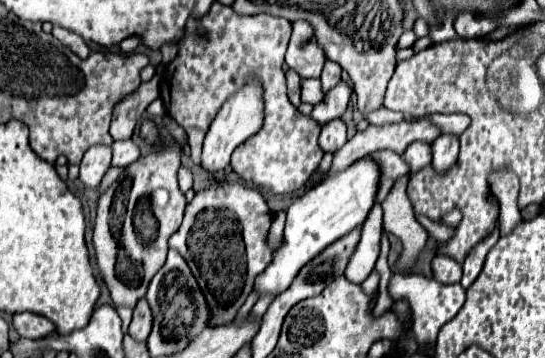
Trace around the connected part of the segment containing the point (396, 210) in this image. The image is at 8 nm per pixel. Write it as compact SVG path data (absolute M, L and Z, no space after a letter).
M407 177L401 179L393 193L381 203L383 207L383 229L397 235L403 241L403 250L396 261L396 268L412 268L419 251L425 247L427 231L415 221L413 207L405 193Z

